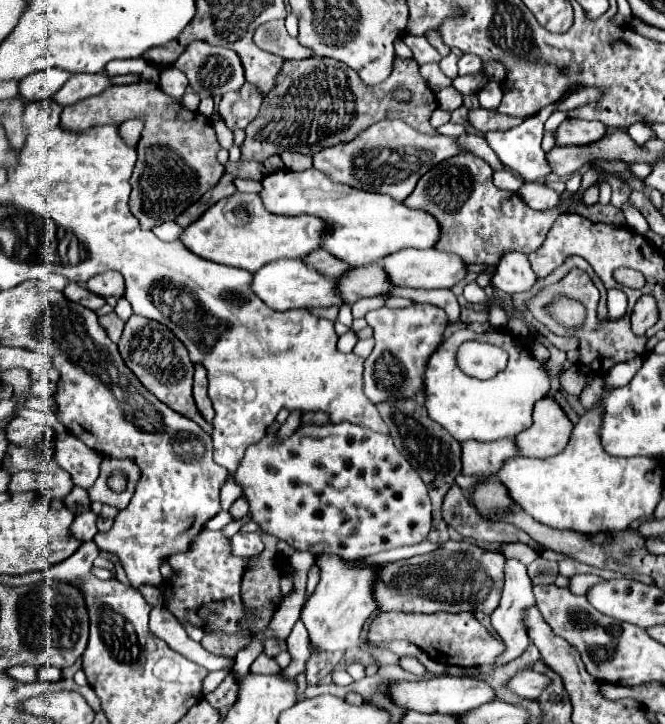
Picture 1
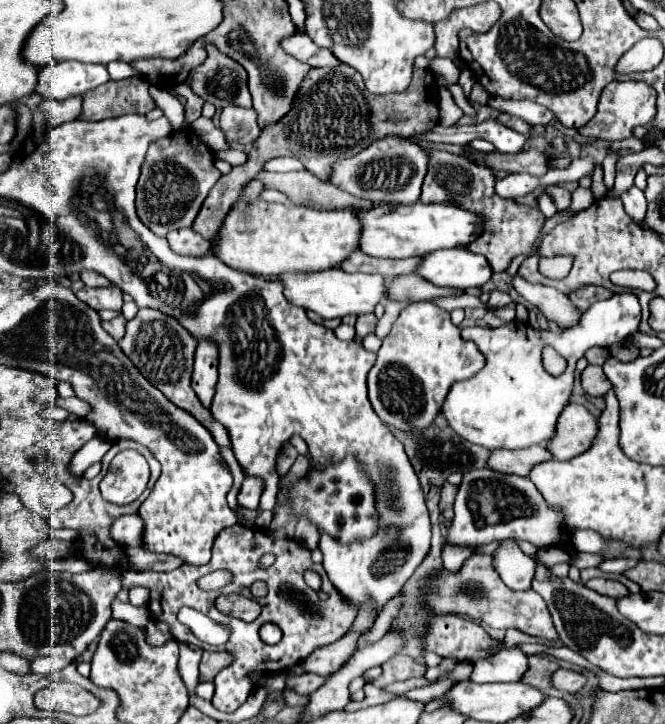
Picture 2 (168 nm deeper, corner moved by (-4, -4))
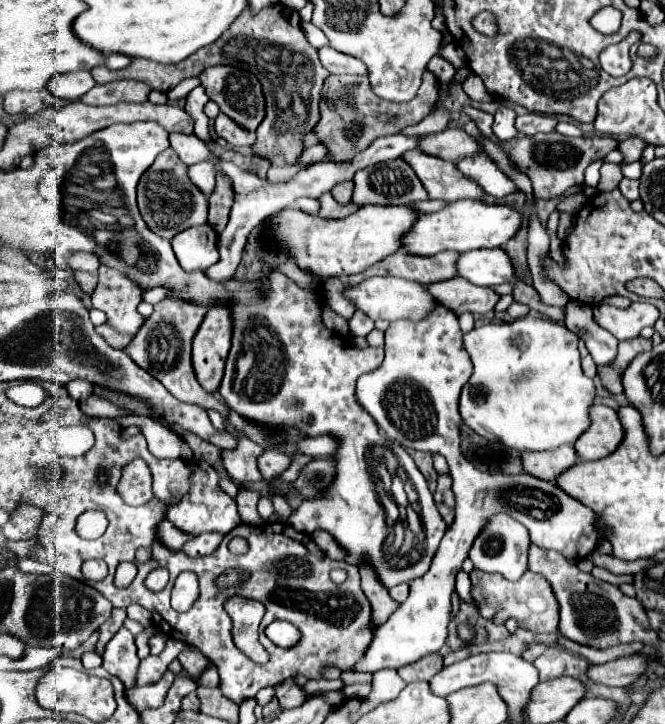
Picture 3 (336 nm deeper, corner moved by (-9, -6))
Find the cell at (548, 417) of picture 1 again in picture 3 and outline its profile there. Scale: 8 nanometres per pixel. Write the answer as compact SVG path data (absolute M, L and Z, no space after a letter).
M594 405L590 409L592 425L574 443L582 461L596 461L612 455L624 439L624 427L614 409Z

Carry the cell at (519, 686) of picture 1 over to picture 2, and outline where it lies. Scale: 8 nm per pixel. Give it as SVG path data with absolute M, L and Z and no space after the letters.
M557 669L557 671L551 675L553 687L559 689L559 691L569 691L569 693L579 691L585 681L587 681L587 679L585 679L585 673L573 671L573 669Z

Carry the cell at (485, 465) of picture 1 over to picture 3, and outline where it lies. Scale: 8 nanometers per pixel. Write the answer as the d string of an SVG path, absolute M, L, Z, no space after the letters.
M562 445L554 451L524 453L524 471L546 481L554 481L560 473L570 469L580 461L574 445Z

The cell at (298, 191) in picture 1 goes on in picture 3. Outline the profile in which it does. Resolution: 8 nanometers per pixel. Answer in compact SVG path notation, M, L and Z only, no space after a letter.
M462 199L438 213L426 213L410 233L404 235L404 249L412 255L436 255L440 251L470 251L506 245L522 227L522 213L508 205L488 205L484 201Z

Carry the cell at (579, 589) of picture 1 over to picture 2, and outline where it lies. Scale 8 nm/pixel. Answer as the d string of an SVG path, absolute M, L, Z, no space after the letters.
M591 579L587 581L585 585L589 585L589 589L605 595L605 597L621 597L621 595L627 595L627 587L619 581L609 581L609 579Z

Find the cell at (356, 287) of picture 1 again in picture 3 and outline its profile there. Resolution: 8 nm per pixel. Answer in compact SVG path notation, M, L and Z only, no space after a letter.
M454 277L442 283L432 283L430 291L434 291L434 299L442 299L442 305L454 311L456 315L468 311L474 315L486 315L494 309L500 295L488 287L472 285L468 279Z

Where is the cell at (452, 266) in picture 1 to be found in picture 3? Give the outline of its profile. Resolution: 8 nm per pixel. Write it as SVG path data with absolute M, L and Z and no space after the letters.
M504 249L466 251L458 259L458 275L474 285L494 287L514 279L514 261Z

